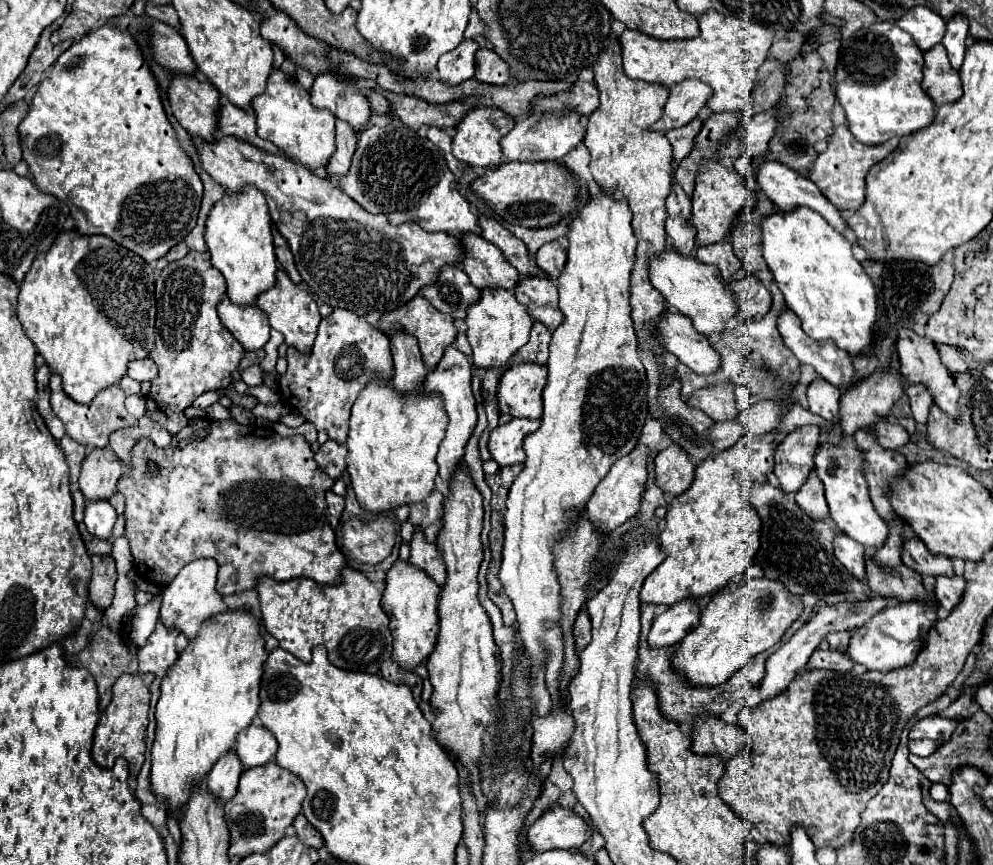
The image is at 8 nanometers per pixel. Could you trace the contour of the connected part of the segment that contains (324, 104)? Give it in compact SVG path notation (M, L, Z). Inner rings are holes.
M320 74L314 78L310 100L314 108L330 110L338 120L348 122L358 134L372 116L368 100L360 98L360 94L356 94L346 82L340 82L340 78L332 78L332 74Z

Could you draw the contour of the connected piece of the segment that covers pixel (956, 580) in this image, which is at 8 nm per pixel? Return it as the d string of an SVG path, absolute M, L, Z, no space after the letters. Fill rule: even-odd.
M938 576L936 578L936 600L946 610L952 610L966 588L966 580L962 576Z

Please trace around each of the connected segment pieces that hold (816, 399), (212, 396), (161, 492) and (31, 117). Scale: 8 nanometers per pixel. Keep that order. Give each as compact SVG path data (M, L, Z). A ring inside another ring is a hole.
M816 378L808 386L806 394L808 394L810 412L818 414L820 418L824 418L832 426L838 426L838 406L840 406L842 392L836 386L832 386L830 382Z
M212 390L212 392L204 392L202 396L198 396L198 398L196 398L194 406L196 406L196 408L208 408L210 404L218 402L218 398L220 398L220 396L222 396L222 390Z
M200 418L176 434L166 448L156 448L150 438L136 442L132 448L132 466L134 470L118 482L116 490L126 498L126 536L140 578L164 588L188 562L196 558L214 558L218 562L216 592L222 596L256 588L262 576L278 582L304 576L322 586L340 584L346 558L336 546L334 530L328 526L324 500L334 480L318 468L314 452L302 436L282 438L274 430L262 426L250 428L238 422L206 422ZM200 428L210 432L206 440L186 444L184 448L178 446L182 438ZM146 460L154 460L160 466L156 478L144 476Z
M104 24L98 30L94 30L86 36L82 36L80 40L76 40L66 52L62 52L58 56L58 60L54 62L54 66L50 68L48 76L38 84L38 90L36 90L36 94L32 98L32 104L30 104L30 110L18 126L18 134L20 134L20 144L22 144L22 160L30 166L28 170L30 170L30 176L32 176L36 188L56 196L62 204L66 204L70 208L70 216L74 218L76 230L80 234L108 236L110 240L118 242L120 246L124 246L124 248L132 250L134 254L142 256L146 262L152 262L152 260L158 260L158 258L166 256L166 252L172 246L176 246L178 242L182 242L184 236L196 226L200 200L202 200L202 182L200 182L198 174L194 172L192 160L178 146L174 128L170 126L170 122L164 114L156 80L152 78L152 72L150 72L148 64L144 62L134 38L128 32L122 32L122 30L118 30L110 24Z

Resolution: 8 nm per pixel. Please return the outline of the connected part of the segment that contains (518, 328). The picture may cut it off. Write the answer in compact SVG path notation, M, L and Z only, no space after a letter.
M484 290L480 302L472 304L466 316L466 336L472 346L472 364L476 368L506 366L510 356L528 342L532 324L532 318L528 318L524 306L516 302L516 296L510 290Z

